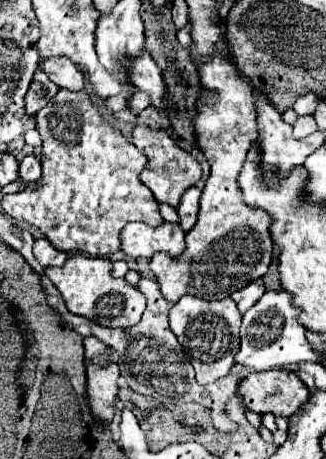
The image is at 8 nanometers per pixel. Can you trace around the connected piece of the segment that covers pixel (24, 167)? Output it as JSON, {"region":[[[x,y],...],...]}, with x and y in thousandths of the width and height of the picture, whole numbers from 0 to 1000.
{"region":[[[77,340],[58,357],[58,388],[71,397],[107,397],[126,388],[126,362],[113,340]]]}

